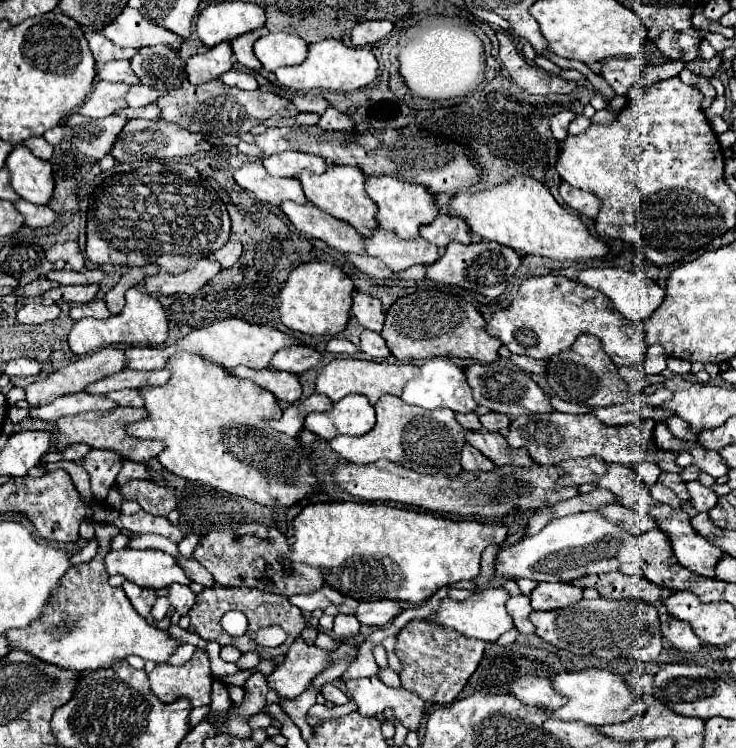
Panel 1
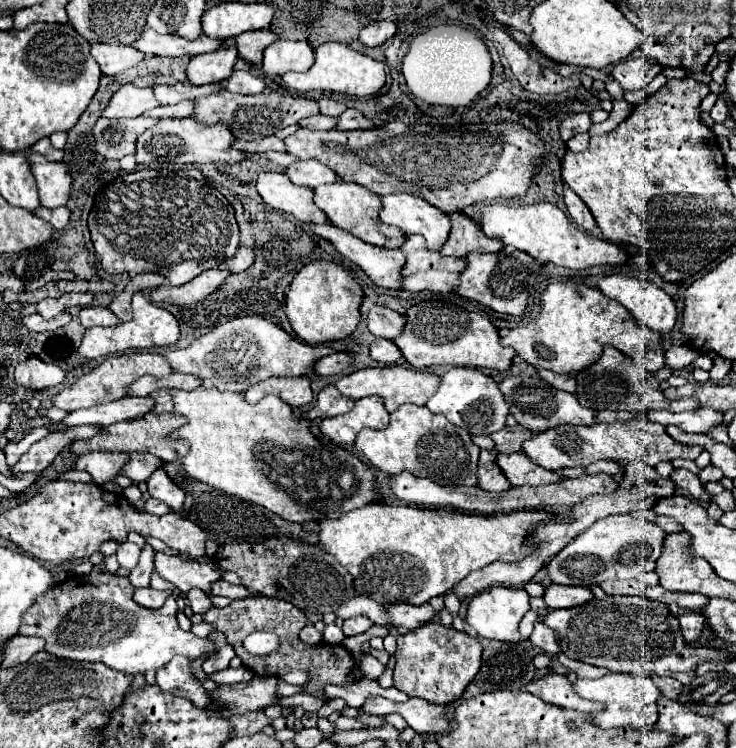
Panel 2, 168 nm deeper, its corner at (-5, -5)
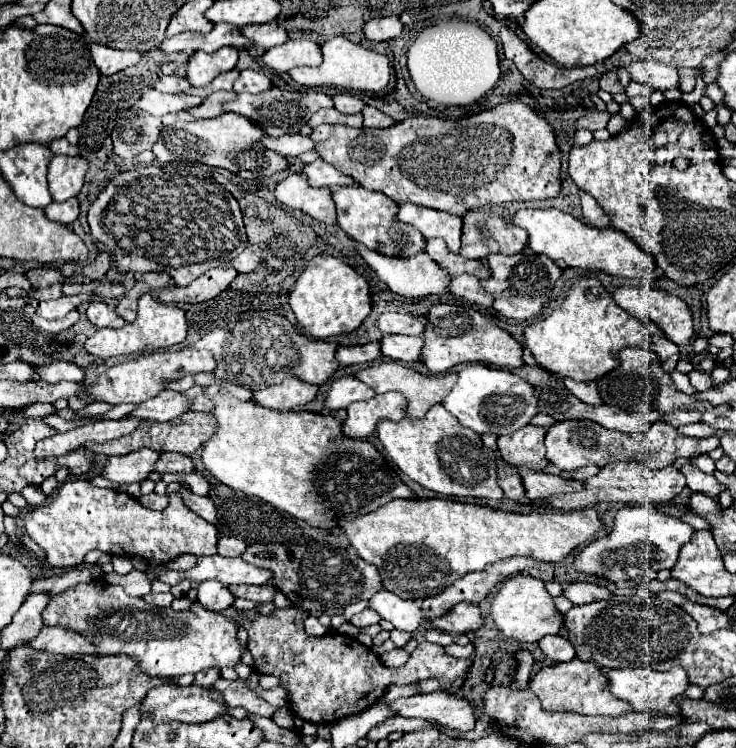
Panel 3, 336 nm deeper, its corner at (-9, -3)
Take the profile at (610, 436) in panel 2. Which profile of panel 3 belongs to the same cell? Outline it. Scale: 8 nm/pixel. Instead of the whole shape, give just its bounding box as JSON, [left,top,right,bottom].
[545,421,719,471]

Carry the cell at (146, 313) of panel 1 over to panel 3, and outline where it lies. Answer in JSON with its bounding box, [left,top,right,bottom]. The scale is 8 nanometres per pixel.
[85,293,187,359]

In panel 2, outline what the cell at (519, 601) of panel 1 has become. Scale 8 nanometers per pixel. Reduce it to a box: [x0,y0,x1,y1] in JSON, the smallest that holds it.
[529,621,559,655]

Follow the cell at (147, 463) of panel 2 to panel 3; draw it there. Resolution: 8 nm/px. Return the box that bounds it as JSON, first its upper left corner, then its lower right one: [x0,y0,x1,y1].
[153,453,193,473]

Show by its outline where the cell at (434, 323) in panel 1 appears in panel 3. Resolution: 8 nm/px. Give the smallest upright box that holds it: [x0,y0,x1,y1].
[421,305,523,373]

